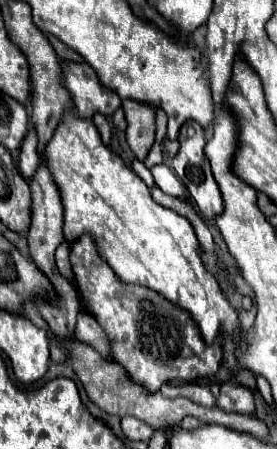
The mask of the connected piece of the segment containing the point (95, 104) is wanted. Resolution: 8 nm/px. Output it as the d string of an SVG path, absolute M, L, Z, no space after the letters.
M62 61L60 69L64 71L64 87L68 87L80 117L92 119L96 113L110 117L120 107L120 97L110 89L102 89L96 71L88 63Z

